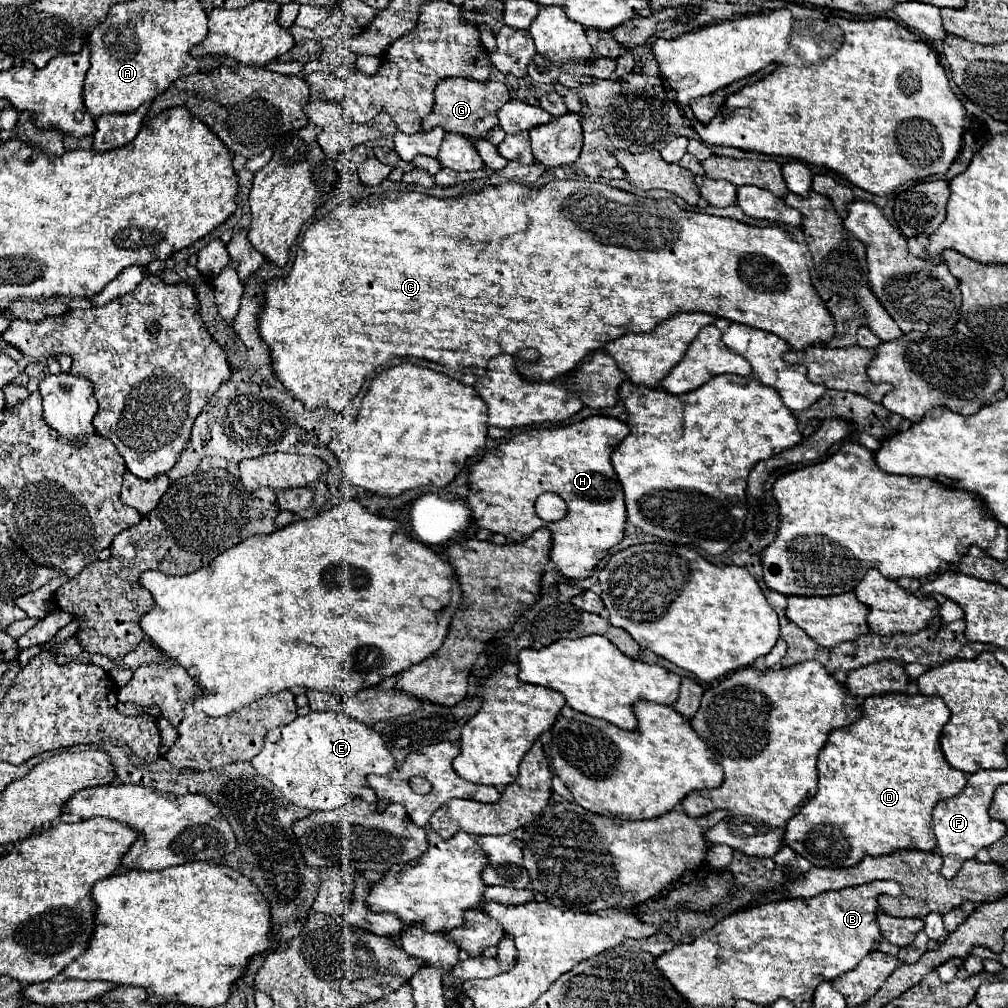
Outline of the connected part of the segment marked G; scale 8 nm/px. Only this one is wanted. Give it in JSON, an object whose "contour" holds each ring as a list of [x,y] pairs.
{"contour":[[[444,78],[436,86],[436,104],[434,110],[422,120],[422,130],[432,130],[436,126],[442,126],[448,132],[458,132],[470,138],[484,136],[490,128],[498,124],[498,108],[502,108],[504,102],[510,100],[510,90],[504,82],[498,80],[466,80],[466,78]]]}

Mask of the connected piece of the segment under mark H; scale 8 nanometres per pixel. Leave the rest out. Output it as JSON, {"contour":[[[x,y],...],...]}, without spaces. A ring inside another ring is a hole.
{"contour":[[[596,414],[568,426],[530,428],[516,434],[508,442],[500,442],[496,454],[488,452],[486,460],[480,460],[470,468],[466,504],[472,510],[472,522],[478,528],[504,534],[514,542],[522,542],[538,528],[548,528],[552,530],[550,560],[556,566],[556,570],[568,578],[592,576],[596,564],[608,554],[610,548],[614,548],[624,538],[624,522],[626,522],[624,494],[622,494],[622,486],[616,482],[616,472],[610,464],[610,454],[626,434],[628,434],[628,426],[624,422],[612,416]],[[544,492],[554,492],[566,502],[568,510],[562,520],[546,522],[538,518],[538,514],[534,512],[534,502]]]}

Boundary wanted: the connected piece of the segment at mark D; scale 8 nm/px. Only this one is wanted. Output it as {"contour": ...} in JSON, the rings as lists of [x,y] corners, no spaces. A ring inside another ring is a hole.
{"contour":[[[874,694],[864,698],[862,702],[862,716],[858,722],[854,722],[848,728],[838,728],[830,732],[826,746],[820,750],[818,756],[818,792],[812,800],[808,800],[808,804],[804,804],[800,808],[798,814],[794,814],[788,824],[786,824],[786,832],[784,832],[784,844],[790,846],[798,856],[810,860],[814,866],[820,868],[848,868],[858,864],[864,856],[880,856],[880,854],[890,854],[894,850],[924,850],[924,852],[932,852],[936,848],[936,838],[932,832],[932,810],[936,806],[936,802],[946,800],[950,796],[958,796],[962,792],[962,788],[966,786],[966,776],[964,772],[958,772],[954,768],[950,768],[950,764],[944,760],[942,750],[940,750],[940,732],[944,728],[944,724],[948,722],[948,706],[944,704],[942,698],[938,696],[908,696],[908,694]]]}

